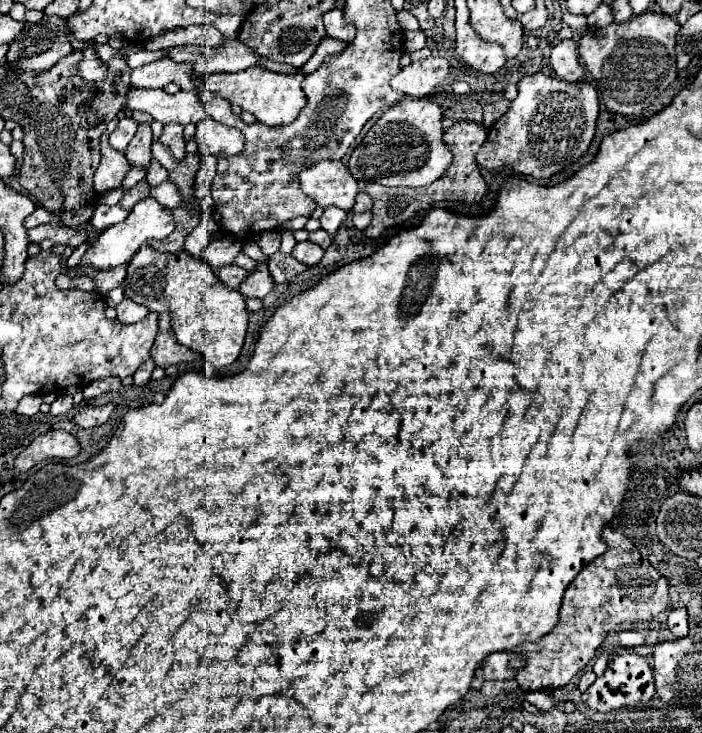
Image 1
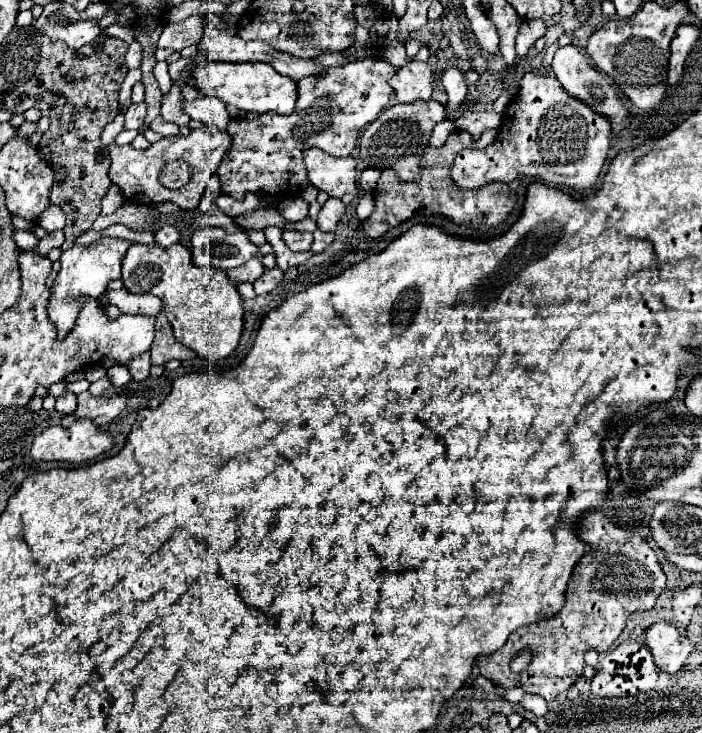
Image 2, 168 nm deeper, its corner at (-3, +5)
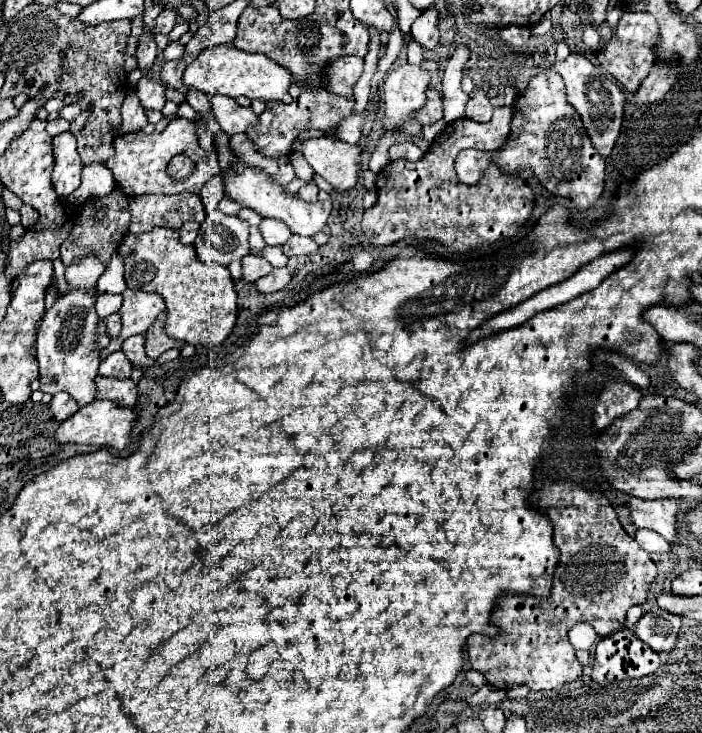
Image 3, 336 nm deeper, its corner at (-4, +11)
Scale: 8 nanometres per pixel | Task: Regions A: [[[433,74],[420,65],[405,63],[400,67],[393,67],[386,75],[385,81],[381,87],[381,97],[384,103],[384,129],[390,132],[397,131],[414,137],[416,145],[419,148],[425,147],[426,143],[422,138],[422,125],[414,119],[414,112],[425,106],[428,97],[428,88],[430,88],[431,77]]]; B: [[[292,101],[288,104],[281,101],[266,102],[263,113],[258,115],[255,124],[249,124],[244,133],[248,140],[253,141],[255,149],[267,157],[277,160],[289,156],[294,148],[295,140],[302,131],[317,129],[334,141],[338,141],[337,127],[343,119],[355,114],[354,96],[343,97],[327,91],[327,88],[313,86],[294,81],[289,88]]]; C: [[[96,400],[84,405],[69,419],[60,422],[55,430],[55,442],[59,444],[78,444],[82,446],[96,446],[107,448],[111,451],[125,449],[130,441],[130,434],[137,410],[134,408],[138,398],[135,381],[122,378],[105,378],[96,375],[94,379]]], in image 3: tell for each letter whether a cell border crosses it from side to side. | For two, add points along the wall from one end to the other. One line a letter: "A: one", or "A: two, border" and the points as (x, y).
A: one
B: one
C: two, border (96, 400), (108, 399), (119, 407), (128, 406), (133, 408)

